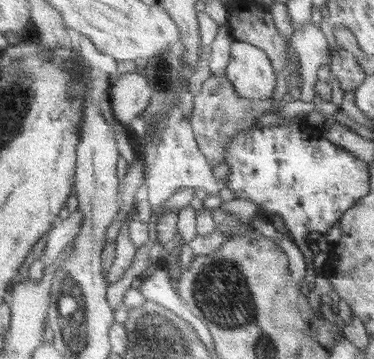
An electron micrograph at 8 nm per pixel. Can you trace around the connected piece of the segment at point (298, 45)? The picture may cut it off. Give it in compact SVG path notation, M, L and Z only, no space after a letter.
M311 20L304 28L295 29L291 40L293 48L300 55L298 72L303 80L303 96L300 100L312 102L317 92L320 70L333 62L331 44L325 31L317 28Z

